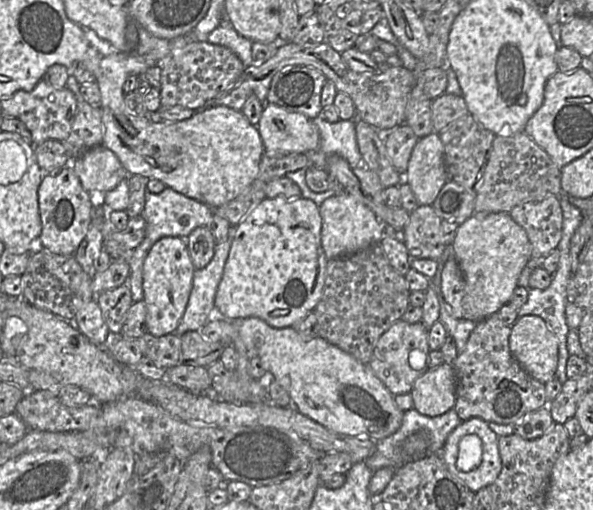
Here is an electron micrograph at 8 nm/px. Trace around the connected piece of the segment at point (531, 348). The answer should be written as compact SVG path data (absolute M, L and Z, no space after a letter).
M518 317L511 326L509 348L524 370L539 382L546 384L555 378L558 340L541 317Z

